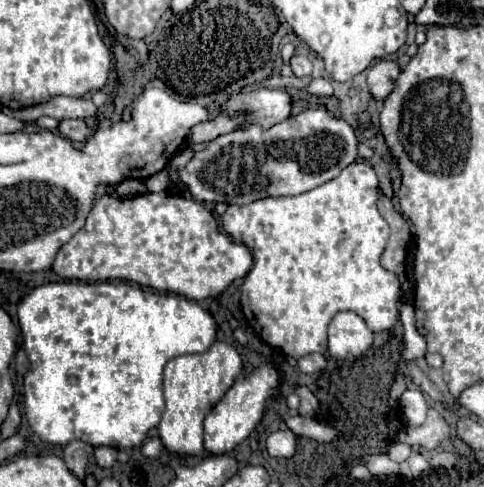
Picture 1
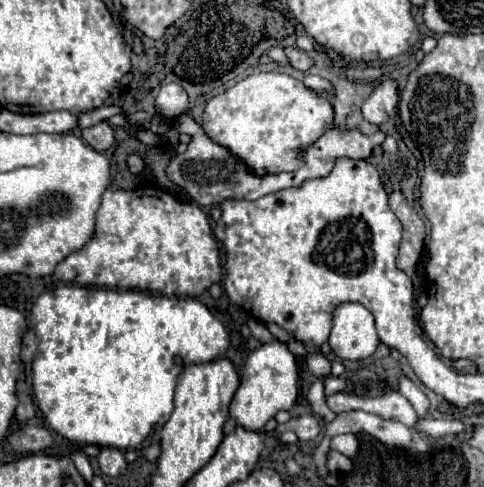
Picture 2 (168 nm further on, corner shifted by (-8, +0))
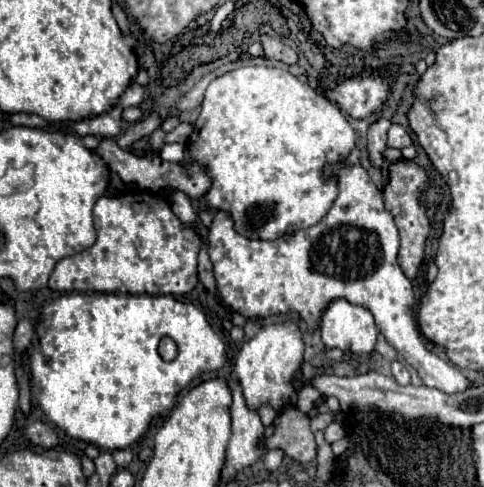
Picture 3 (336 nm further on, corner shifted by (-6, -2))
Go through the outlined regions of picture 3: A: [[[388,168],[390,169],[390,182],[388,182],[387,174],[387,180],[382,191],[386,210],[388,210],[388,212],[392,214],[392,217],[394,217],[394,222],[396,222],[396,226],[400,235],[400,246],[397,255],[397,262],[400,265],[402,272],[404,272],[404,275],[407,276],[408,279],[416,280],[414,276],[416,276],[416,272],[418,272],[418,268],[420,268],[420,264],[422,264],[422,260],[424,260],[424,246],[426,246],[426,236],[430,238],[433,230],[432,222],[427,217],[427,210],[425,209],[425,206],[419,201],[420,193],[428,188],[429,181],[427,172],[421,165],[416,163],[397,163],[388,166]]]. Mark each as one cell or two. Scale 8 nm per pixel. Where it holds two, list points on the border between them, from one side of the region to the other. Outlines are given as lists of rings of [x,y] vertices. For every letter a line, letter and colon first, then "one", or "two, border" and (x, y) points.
A: one

